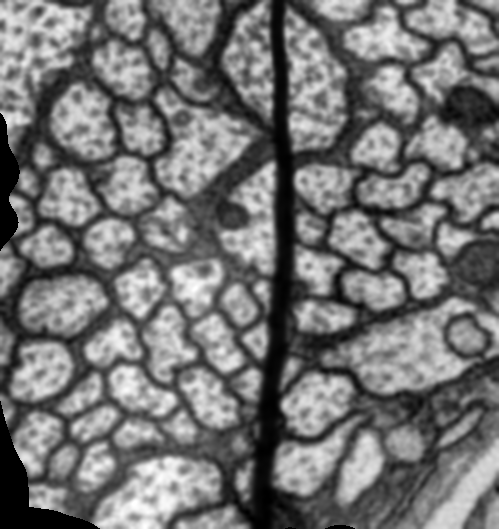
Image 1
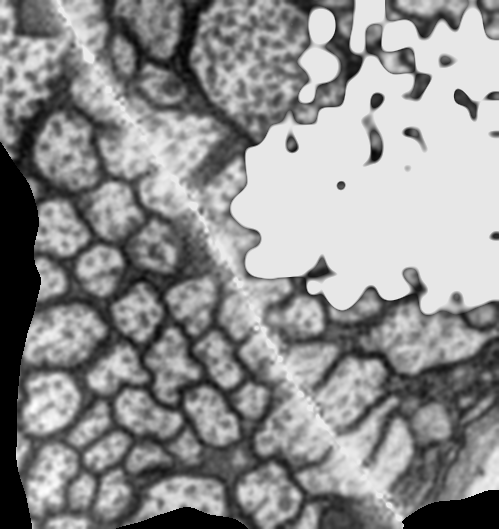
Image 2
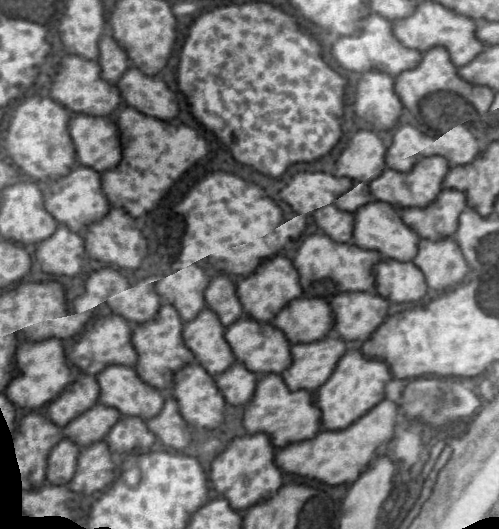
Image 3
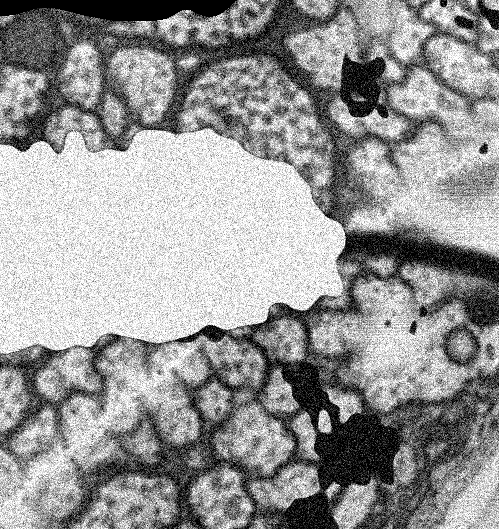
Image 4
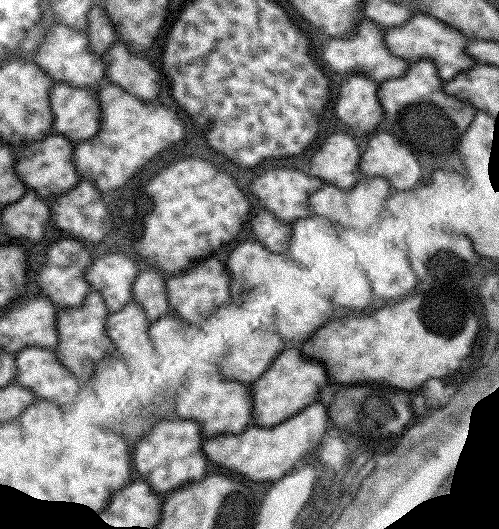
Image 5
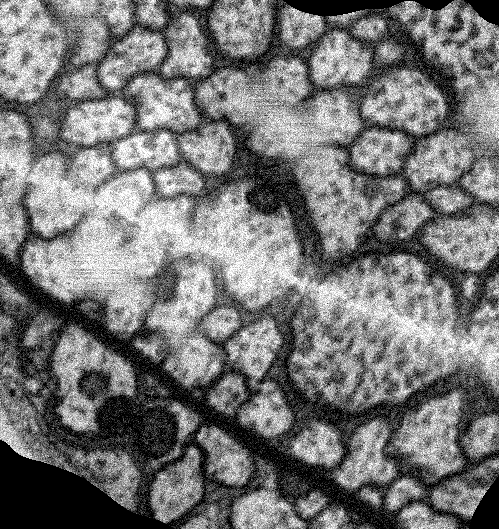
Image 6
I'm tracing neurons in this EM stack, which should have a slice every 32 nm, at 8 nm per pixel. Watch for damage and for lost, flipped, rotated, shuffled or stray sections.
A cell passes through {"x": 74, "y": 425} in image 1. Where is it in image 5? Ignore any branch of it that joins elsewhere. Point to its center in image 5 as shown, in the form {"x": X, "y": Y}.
{"x": 6, "y": 405}

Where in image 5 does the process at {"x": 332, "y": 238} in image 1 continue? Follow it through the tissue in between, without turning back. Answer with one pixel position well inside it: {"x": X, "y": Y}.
{"x": 316, "y": 244}

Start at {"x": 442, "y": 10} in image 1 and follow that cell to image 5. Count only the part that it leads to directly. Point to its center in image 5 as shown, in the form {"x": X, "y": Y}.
{"x": 425, "y": 38}

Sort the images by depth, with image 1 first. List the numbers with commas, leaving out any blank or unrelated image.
1, 2, 4, 6, 3, 5

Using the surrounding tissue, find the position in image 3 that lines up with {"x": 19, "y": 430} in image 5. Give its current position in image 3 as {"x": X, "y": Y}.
{"x": 107, "y": 446}

